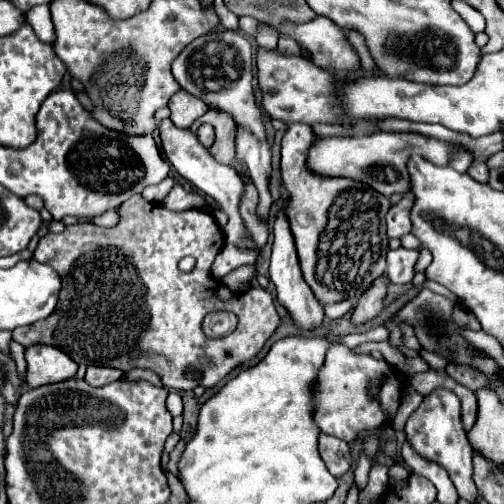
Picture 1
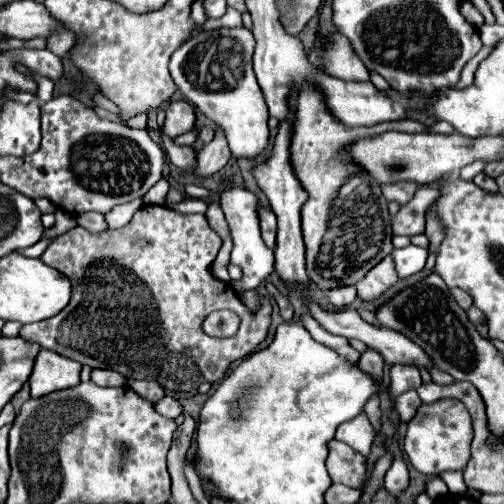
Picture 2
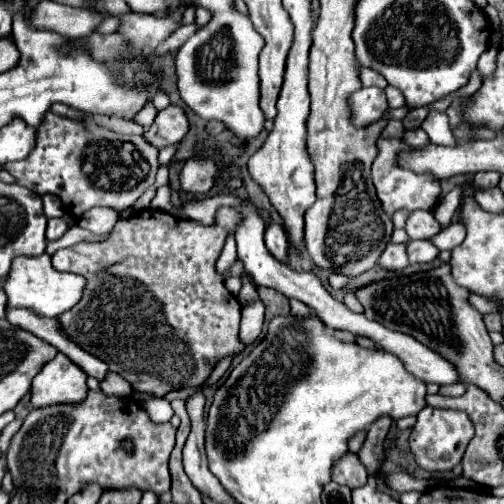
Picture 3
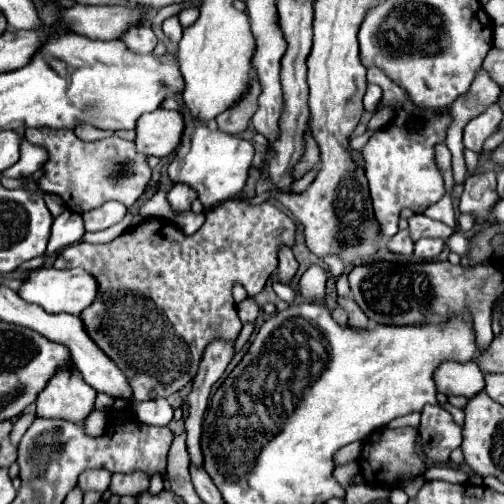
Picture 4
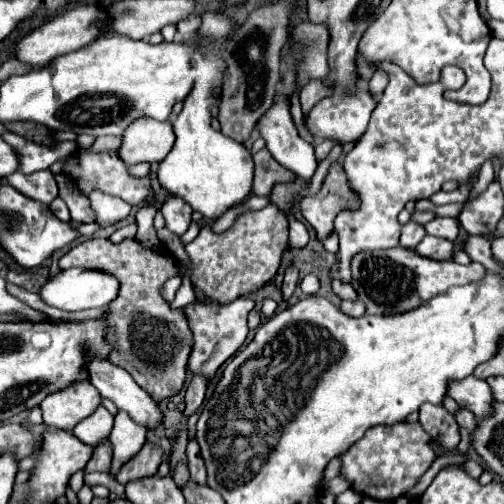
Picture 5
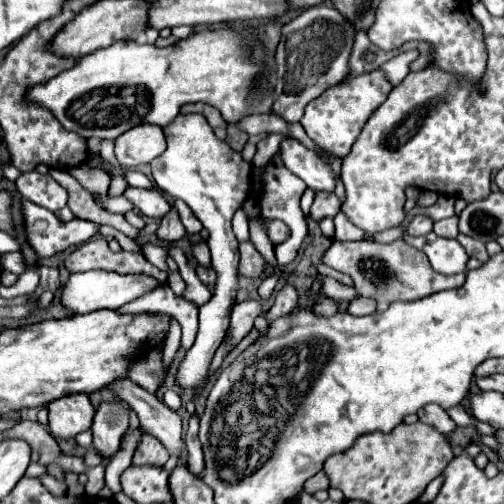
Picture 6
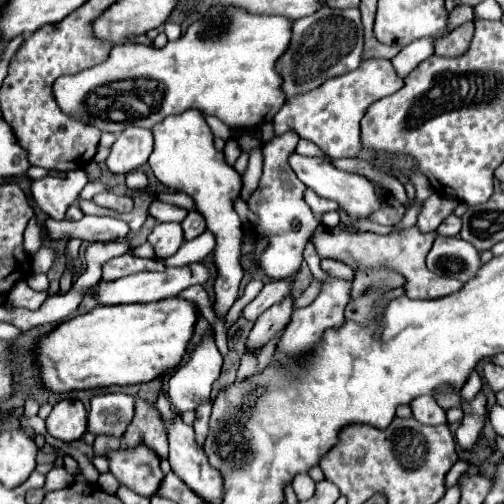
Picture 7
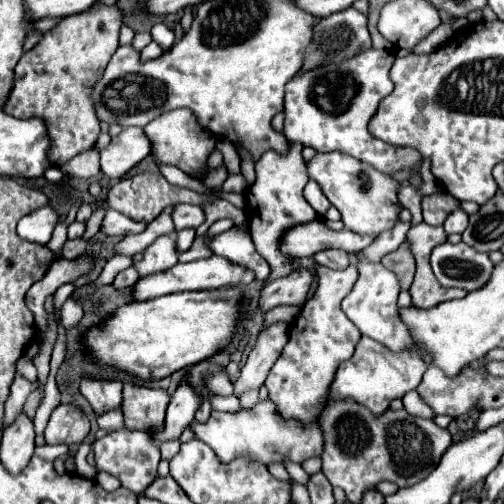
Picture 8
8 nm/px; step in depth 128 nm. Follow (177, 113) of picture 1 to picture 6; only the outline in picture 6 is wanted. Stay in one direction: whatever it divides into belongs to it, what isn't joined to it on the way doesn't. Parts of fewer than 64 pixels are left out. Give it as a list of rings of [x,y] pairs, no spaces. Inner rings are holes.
[[[138,124],[114,140],[116,160],[124,168],[150,164],[166,148],[164,130],[154,124]]]

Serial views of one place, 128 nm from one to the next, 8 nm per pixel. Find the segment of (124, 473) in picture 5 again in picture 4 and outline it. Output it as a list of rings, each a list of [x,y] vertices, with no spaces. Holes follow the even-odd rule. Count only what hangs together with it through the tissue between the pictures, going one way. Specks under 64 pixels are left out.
[[[144,472],[114,474],[108,490],[112,490],[112,494],[116,494],[116,496],[124,496],[124,494],[140,496],[142,492],[148,490],[148,482],[150,482],[150,478]]]

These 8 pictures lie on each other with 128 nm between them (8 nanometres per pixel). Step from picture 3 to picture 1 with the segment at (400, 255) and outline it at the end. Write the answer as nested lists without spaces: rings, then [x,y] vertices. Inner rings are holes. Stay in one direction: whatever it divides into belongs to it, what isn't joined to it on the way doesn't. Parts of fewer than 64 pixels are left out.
[[[386,276],[378,278],[376,284],[372,284],[372,288],[368,288],[364,292],[364,296],[360,296],[358,306],[352,312],[350,322],[354,326],[360,326],[360,324],[366,324],[366,322],[374,320],[380,314],[380,310],[382,310],[384,296],[386,296]]]

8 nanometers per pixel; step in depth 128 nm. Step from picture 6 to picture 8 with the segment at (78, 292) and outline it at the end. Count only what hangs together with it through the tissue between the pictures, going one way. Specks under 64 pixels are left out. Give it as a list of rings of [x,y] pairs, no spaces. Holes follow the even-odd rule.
[[[210,256],[204,260],[194,260],[186,264],[176,264],[174,268],[168,268],[164,272],[152,274],[152,276],[142,276],[130,290],[132,290],[132,300],[144,302],[150,298],[174,294],[174,292],[192,292],[192,290],[214,290],[214,288],[224,288],[224,286],[236,286],[236,284],[250,284],[254,280],[254,274],[250,270],[244,270],[242,266],[232,264],[226,258],[220,256]]]

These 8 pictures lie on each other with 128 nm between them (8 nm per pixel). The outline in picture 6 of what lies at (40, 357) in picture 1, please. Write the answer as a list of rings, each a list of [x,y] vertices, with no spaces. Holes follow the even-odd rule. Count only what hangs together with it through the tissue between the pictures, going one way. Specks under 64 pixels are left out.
[[[68,394],[48,404],[48,426],[58,438],[74,438],[78,432],[92,426],[92,416],[96,414],[90,404],[88,394]]]

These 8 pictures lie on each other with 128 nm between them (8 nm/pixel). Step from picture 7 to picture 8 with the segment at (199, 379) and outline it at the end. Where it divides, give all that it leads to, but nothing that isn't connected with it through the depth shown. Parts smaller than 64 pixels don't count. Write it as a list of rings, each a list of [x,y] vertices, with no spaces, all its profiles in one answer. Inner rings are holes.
[[[188,382],[178,384],[176,390],[172,392],[172,398],[168,404],[164,428],[160,432],[152,432],[152,440],[156,444],[160,444],[164,440],[178,438],[180,432],[184,430],[184,426],[194,420],[194,414],[200,408],[202,400],[204,400],[204,396],[198,390],[194,390]],[[234,394],[230,396],[211,395],[210,404],[212,404],[214,410],[230,410],[230,412],[236,412],[240,408],[240,402]]]

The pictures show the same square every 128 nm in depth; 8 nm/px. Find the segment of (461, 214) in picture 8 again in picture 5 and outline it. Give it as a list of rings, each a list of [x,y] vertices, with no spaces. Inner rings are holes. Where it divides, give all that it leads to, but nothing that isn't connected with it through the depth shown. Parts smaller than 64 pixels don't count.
[[[434,218],[428,224],[424,224],[424,230],[430,236],[454,240],[458,236],[458,222],[456,218]]]

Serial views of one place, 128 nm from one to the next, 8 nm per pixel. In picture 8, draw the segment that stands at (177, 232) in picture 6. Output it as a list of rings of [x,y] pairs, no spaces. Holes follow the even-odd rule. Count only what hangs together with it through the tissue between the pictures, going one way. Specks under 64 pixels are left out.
[[[172,234],[158,236],[142,254],[142,260],[134,262],[136,270],[140,276],[162,272],[178,264],[178,250],[176,250],[176,240]]]

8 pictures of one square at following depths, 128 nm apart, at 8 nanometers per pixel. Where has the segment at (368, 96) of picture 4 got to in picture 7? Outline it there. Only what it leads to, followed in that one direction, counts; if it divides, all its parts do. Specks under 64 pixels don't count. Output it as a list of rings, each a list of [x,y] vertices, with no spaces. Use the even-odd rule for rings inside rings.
[[[422,38],[416,40],[408,46],[404,46],[394,58],[392,58],[392,66],[396,70],[396,74],[400,78],[406,78],[422,60],[430,58],[434,54],[434,46],[432,46],[434,38]]]

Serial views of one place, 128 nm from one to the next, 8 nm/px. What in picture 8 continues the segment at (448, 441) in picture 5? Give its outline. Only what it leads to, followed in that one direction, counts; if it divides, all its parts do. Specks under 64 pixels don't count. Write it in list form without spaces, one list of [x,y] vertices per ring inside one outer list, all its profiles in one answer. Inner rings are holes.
[[[416,390],[408,392],[402,398],[402,402],[404,402],[404,410],[408,414],[412,414],[412,416],[420,416],[420,418],[428,418],[428,420],[434,420],[436,418],[436,414],[432,412],[432,408],[428,408],[428,404],[424,404],[422,396]]]

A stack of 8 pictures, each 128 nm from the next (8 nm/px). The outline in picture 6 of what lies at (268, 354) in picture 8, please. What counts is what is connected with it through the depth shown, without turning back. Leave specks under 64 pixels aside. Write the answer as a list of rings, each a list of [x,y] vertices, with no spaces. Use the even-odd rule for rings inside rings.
[[[286,284],[278,294],[276,294],[276,300],[274,300],[274,306],[270,308],[270,312],[266,314],[266,320],[272,322],[280,316],[286,316],[292,308],[296,308],[296,300],[298,300],[298,292],[292,284]]]

